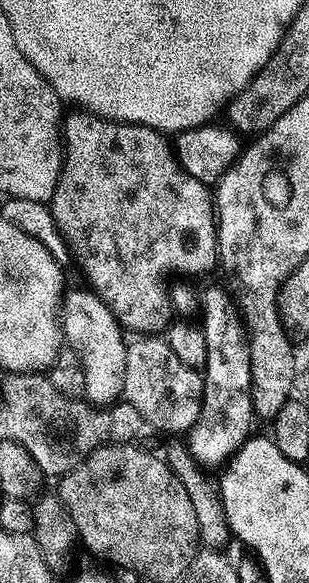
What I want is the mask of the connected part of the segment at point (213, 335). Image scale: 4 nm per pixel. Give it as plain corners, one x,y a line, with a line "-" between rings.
223,288
202,289
201,327
205,334
205,346
209,346
207,365
201,370
203,401
199,417
192,425
185,443
195,461
208,469
215,467
218,469
226,465
253,432
251,363
247,328
243,324
239,305
228,289
227,292

